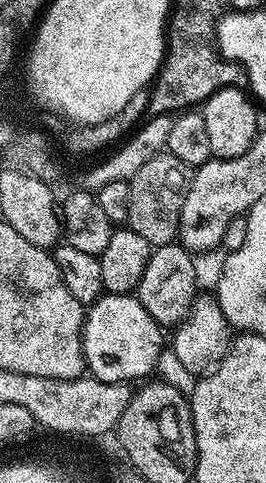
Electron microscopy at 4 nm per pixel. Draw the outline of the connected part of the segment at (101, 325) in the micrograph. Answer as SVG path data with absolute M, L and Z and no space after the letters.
M107 293L99 297L86 310L83 323L83 355L90 376L98 381L124 383L138 382L138 377L150 378L163 349L163 333L164 330L150 317L137 296Z

